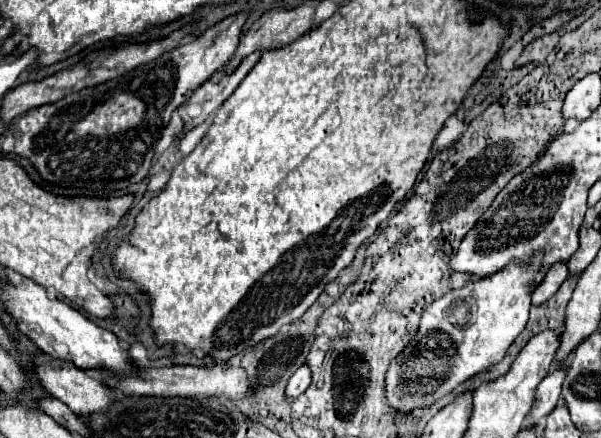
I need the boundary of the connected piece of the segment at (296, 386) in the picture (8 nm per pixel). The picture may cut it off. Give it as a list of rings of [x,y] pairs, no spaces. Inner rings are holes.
[[[302,364],[302,366],[294,372],[294,376],[290,378],[290,382],[288,382],[288,386],[286,386],[286,394],[288,394],[290,398],[296,398],[296,396],[300,396],[300,394],[310,386],[310,382],[312,382],[312,370],[310,370],[310,366]]]

